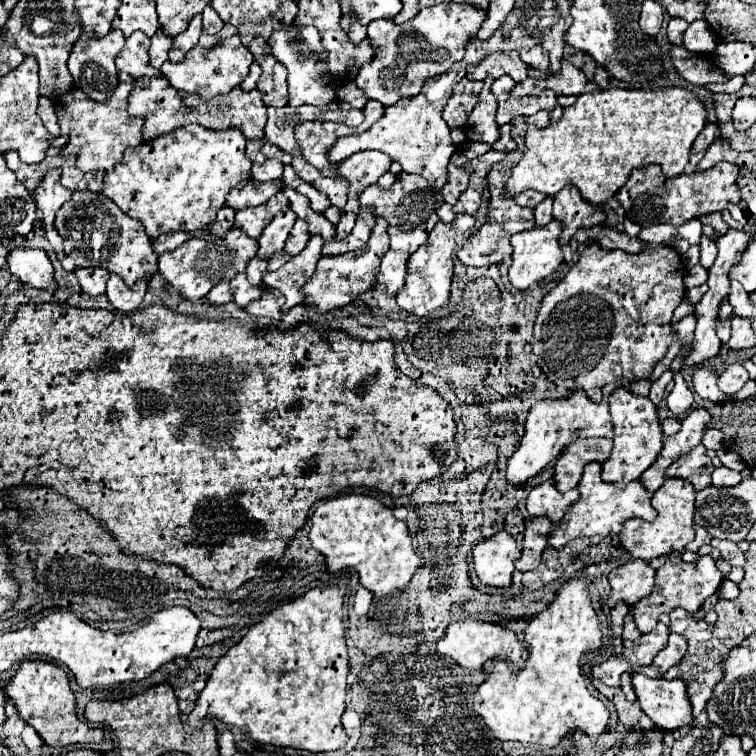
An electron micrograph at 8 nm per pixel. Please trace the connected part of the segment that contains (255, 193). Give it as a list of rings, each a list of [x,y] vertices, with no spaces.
[[[250,180],[244,188],[232,188],[232,192],[228,192],[226,206],[234,208],[234,210],[244,210],[244,208],[260,206],[266,200],[270,200],[280,188],[282,188],[280,180],[270,180],[270,182]]]

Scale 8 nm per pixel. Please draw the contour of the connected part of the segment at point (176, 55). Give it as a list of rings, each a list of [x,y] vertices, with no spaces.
[[[200,14],[190,22],[190,26],[188,26],[188,30],[184,34],[174,38],[174,44],[172,44],[170,54],[168,54],[172,62],[184,60],[184,56],[196,46],[196,30],[202,30],[202,16]]]

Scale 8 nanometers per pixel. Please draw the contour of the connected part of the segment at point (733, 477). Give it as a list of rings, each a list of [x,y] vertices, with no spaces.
[[[720,466],[712,472],[712,484],[714,486],[736,486],[742,480],[740,472],[734,472],[726,466]]]

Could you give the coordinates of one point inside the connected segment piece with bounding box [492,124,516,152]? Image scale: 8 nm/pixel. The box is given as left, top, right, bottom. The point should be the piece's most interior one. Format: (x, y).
(505, 143)

